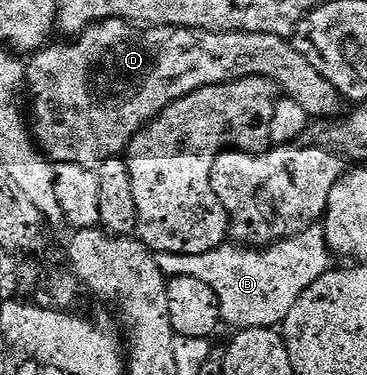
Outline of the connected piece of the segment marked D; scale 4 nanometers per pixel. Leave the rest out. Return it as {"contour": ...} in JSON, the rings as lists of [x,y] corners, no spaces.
{"contour":[[[110,19],[109,21],[97,21],[95,25],[91,25],[85,31],[75,38],[68,45],[49,44],[47,47],[40,49],[39,52],[31,54],[30,60],[26,65],[26,93],[32,96],[32,119],[30,115],[30,133],[34,138],[35,144],[38,146],[41,154],[49,162],[55,163],[72,163],[74,165],[87,165],[89,167],[97,167],[104,160],[110,160],[117,155],[123,154],[127,150],[128,144],[131,143],[133,137],[148,124],[149,121],[155,119],[160,112],[166,107],[170,107],[170,103],[174,103],[178,99],[182,99],[186,95],[190,95],[194,91],[198,91],[207,85],[221,85],[227,81],[237,81],[243,77],[265,77],[267,81],[271,81],[277,86],[279,92],[283,94],[287,100],[292,101],[298,107],[302,107],[312,119],[336,119],[341,116],[342,98],[338,90],[317,71],[311,63],[303,55],[296,50],[295,44],[291,40],[283,37],[275,37],[274,35],[266,35],[265,33],[211,33],[205,29],[187,29],[186,27],[174,27],[173,25],[158,25],[155,27],[141,27],[131,21],[119,21],[118,19]]]}

